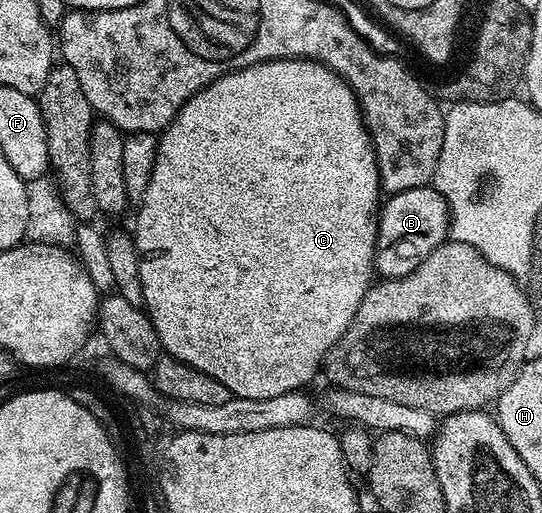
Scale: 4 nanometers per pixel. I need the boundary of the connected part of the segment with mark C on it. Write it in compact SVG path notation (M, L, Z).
M271 58L268 62L256 62L253 66L247 66L241 70L231 70L229 74L221 74L209 86L198 91L193 98L186 100L186 104L174 116L172 123L159 135L156 144L154 170L150 172L150 184L138 203L140 211L136 214L134 237L136 240L136 254L140 258L142 296L144 297L143 309L158 332L163 353L182 360L210 376L214 376L214 380L222 380L222 384L226 384L226 388L230 388L230 392L238 398L262 400L263 398L282 396L291 390L304 388L304 385L315 374L319 375L321 373L325 358L331 352L333 344L342 336L342 332L346 332L350 320L354 320L354 312L358 312L358 304L362 304L364 294L373 281L374 259L376 257L376 223L381 205L380 170L376 167L376 153L372 147L372 137L368 134L367 126L364 125L364 116L360 112L360 104L356 100L356 94L339 74L335 74L328 66L323 66L321 62L310 58Z

